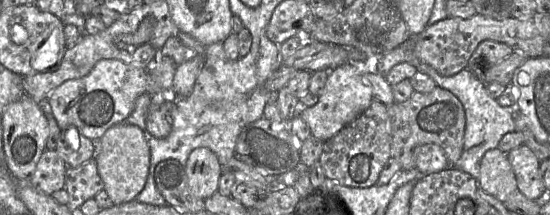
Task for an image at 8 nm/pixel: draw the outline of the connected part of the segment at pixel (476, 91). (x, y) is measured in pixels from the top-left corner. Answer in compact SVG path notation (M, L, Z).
M426 65L426 70L429 72L429 77L435 81L437 86L453 93L464 107L466 126L463 152L460 159L455 164L451 165L454 165L454 168L470 174L478 182L480 162L484 154L490 149L497 148L501 138L505 134L515 130L513 109L502 107L498 101L489 94L486 84L479 81L466 68L449 77L440 75L429 65Z

